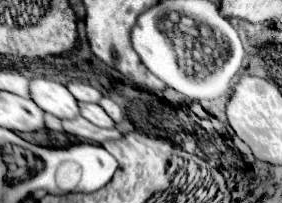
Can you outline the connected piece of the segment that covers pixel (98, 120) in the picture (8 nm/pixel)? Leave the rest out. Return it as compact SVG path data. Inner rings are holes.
M81 104L81 116L85 120L89 120L91 124L95 126L101 126L101 128L113 128L113 120L105 114L105 110L97 104Z

